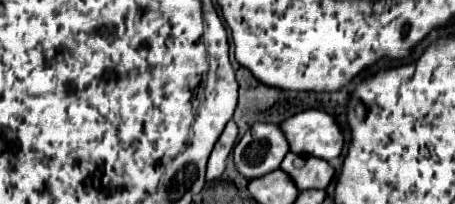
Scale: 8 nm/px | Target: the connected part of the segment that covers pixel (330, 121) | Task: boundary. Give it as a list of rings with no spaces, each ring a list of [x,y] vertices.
[[[308,109],[292,115],[280,125],[286,141],[290,143],[290,151],[298,155],[312,155],[318,159],[334,159],[340,155],[344,147],[344,137],[334,117]]]

